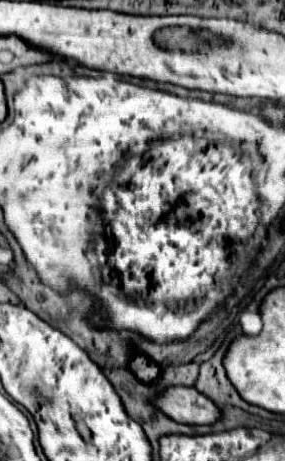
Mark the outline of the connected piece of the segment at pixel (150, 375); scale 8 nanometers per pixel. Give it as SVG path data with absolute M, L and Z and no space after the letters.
M136 355L132 361L130 361L130 371L142 381L142 383L152 383L160 377L162 369L158 363L150 361L148 357L144 355Z

